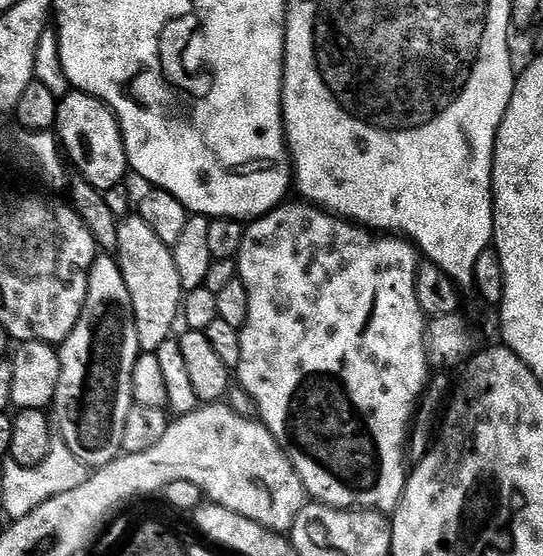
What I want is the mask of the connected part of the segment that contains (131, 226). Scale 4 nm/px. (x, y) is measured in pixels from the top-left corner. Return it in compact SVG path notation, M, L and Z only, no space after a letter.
M132 215L119 221L117 260L119 270L129 287L129 299L133 303L139 347L144 354L156 354L161 346L172 340L175 324L180 324L185 290L182 287L180 272L174 261L172 246L161 243L153 227L145 219Z

